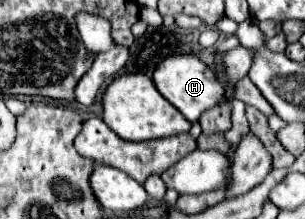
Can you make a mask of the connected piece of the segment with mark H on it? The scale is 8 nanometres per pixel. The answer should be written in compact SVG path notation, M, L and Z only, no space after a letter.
M174 55L174 57L166 57L166 61L158 63L154 73L152 73L152 81L158 89L158 93L162 93L164 99L168 99L190 123L198 121L198 117L214 107L216 103L220 103L224 99L224 89L218 83L214 71L202 63L196 55Z

